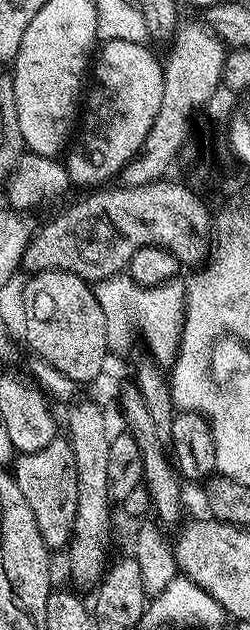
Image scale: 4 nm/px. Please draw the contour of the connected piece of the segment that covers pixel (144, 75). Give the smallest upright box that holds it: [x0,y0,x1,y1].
[63,41,165,187]

